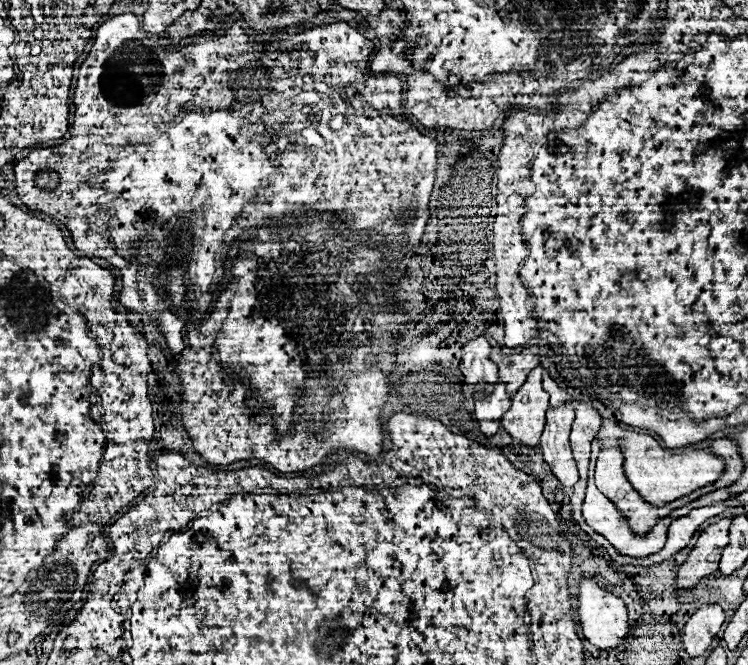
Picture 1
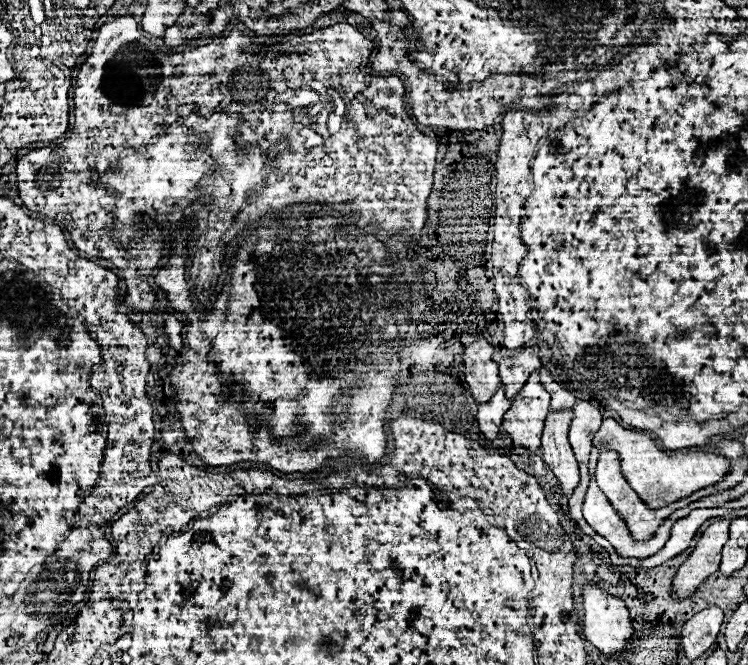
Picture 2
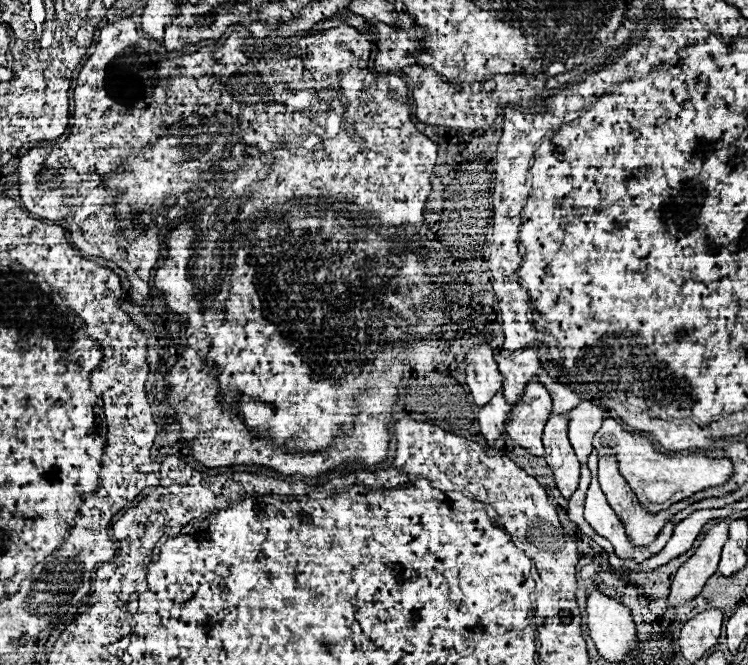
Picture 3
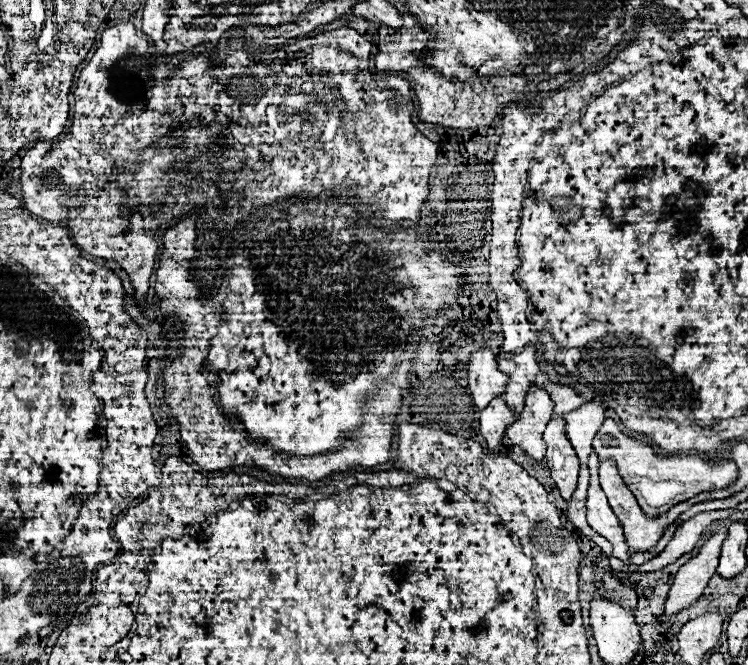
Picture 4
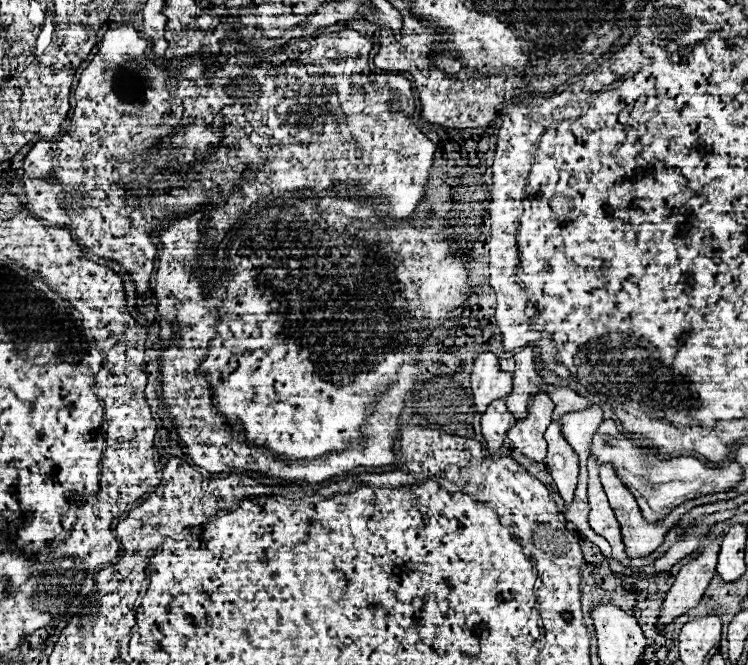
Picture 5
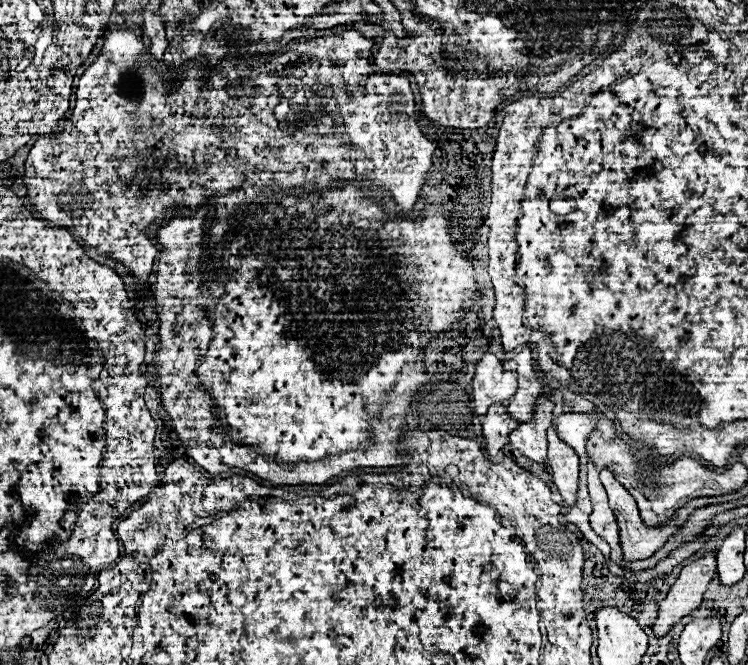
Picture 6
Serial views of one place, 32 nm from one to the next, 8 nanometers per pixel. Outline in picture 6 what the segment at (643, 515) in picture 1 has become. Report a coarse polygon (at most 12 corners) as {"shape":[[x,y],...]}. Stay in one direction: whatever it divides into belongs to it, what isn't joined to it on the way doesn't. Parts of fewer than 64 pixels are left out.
{"shape":[[600,470],[626,560],[646,560],[700,508],[692,500],[662,526],[646,526],[636,500]]}

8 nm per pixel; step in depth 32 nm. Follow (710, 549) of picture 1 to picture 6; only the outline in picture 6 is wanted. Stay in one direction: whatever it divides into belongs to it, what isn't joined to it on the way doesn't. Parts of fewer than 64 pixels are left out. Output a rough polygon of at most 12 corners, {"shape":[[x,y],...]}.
{"shape":[[716,552],[682,568],[660,602],[656,636],[702,602],[716,574]]}

